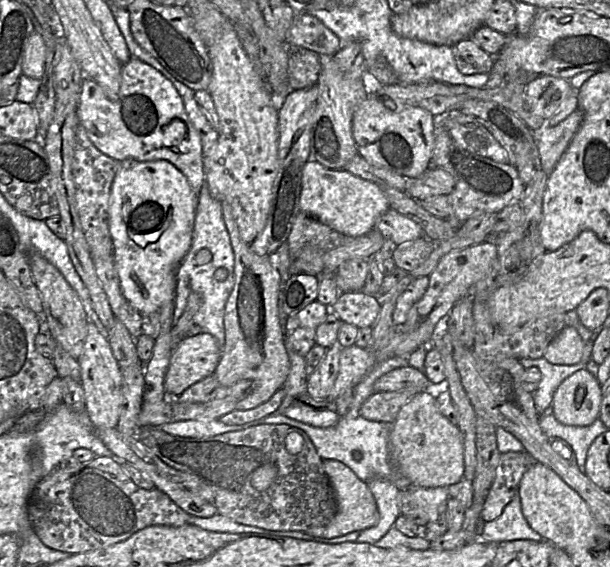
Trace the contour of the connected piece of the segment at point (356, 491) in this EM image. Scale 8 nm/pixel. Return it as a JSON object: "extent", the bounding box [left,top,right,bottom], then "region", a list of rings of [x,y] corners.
{"extent":[306,459,379,539],"region":[[[324,459],[323,469],[336,499],[336,514],[329,524],[309,529],[306,534],[313,537],[330,539],[352,532],[361,532],[375,526],[379,520],[379,513],[376,501],[367,483],[359,479],[345,464],[336,460]]]}

